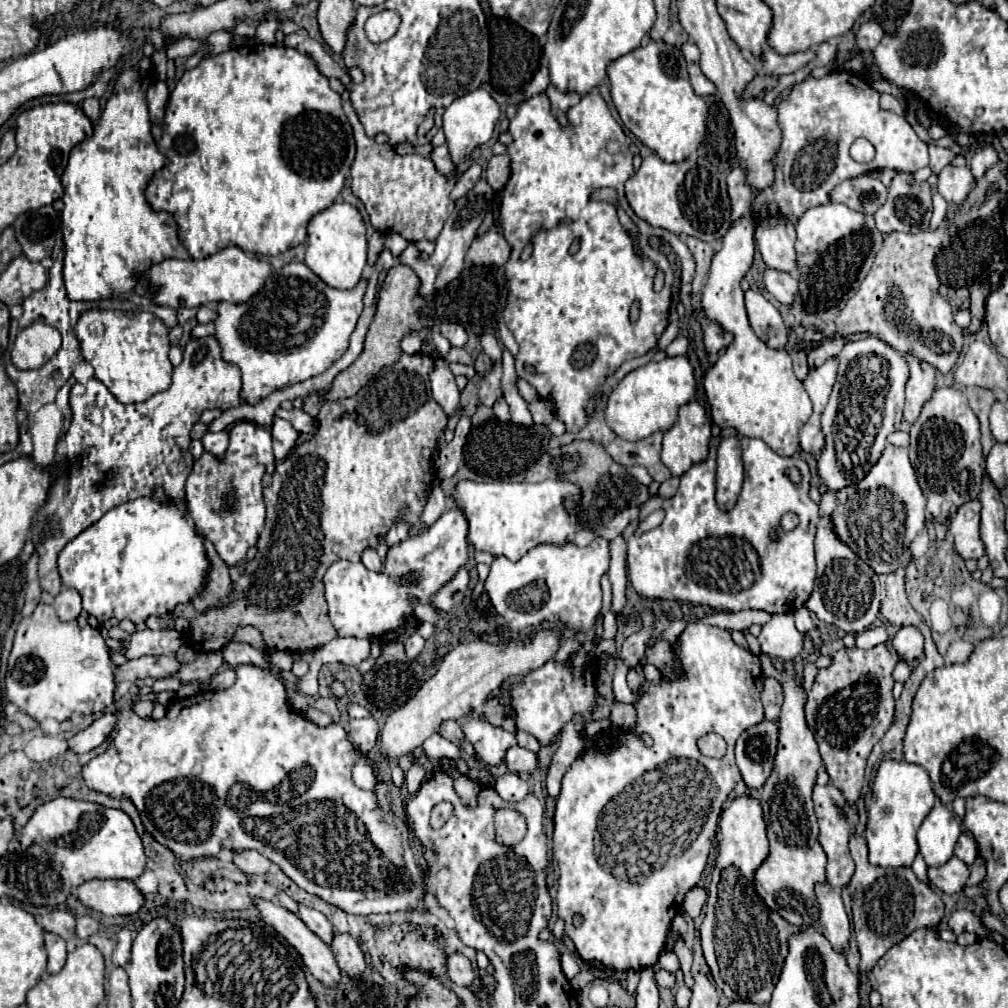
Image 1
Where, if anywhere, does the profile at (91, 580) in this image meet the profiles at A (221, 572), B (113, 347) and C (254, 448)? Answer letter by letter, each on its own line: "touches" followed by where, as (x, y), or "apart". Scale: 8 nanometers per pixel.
A: touches (207, 568)
B: apart
C: touches (195, 528)

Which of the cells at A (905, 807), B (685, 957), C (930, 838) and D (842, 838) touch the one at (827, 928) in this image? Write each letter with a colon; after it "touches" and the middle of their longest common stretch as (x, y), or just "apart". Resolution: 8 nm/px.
A: apart
B: apart
C: apart
D: touches (830, 884)

